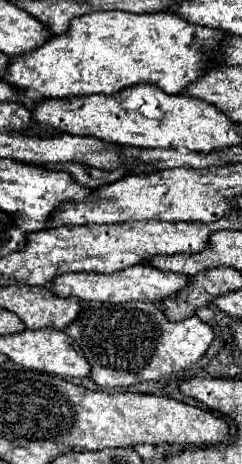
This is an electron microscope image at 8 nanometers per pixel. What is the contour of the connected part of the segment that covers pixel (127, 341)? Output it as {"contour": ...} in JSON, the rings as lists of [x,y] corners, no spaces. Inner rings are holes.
{"contour":[[[82,302],[80,316],[64,332],[82,348],[84,358],[90,360],[90,378],[104,390],[182,372],[198,362],[214,340],[212,328],[200,318],[190,316],[180,322],[170,322],[150,302],[122,302],[114,306],[110,302]]]}

